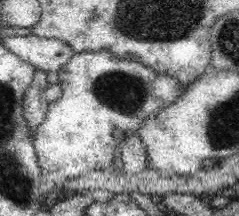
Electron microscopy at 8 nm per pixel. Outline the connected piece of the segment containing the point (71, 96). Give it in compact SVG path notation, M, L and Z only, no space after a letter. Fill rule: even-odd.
M101 49L98 52L75 53L66 65L57 71L58 83L63 90L59 100L48 104L45 118L35 131L36 155L42 168L45 180L55 185L59 190L66 187L67 181L82 177L88 171L110 171L114 165L114 155L118 155L122 146L116 143L114 131L138 131L140 125L149 114L158 113L161 109L172 105L189 86L181 85L176 78L152 71L136 60L120 60L110 52Z

